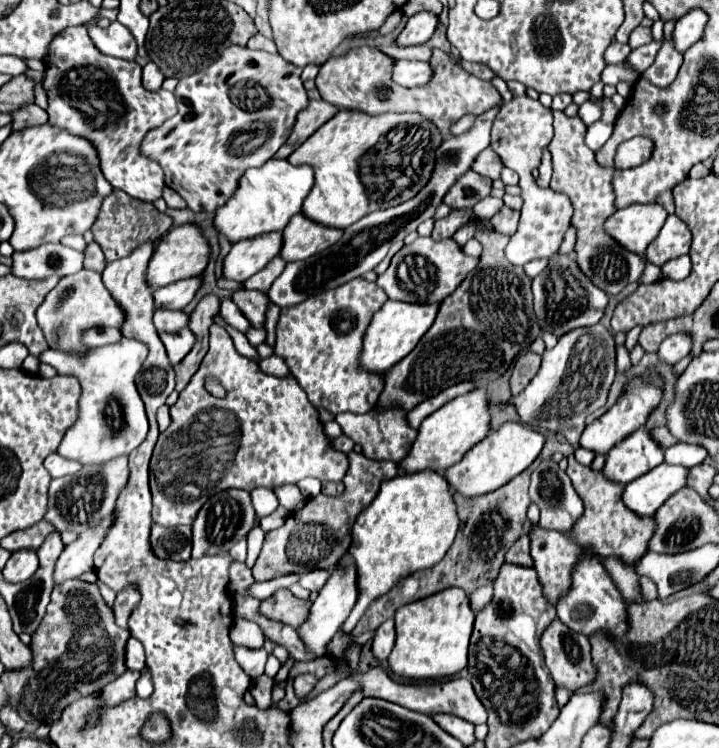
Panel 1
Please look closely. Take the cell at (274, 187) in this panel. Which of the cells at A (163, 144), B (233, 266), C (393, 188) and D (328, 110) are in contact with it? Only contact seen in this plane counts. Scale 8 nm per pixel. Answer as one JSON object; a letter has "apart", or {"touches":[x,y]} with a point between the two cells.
{"A":{"touches":[240,178]},"B":{"touches":[257,236]},"C":{"touches":[314,178]},"D":{"touches":[281,158]}}

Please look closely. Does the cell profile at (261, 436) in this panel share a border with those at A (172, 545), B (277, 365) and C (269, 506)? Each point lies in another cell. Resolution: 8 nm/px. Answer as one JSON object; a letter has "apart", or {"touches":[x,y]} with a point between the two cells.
{"A":{"touches":[172,526]},"B":{"touches":[269,373]},"C":{"touches":[260,486]}}

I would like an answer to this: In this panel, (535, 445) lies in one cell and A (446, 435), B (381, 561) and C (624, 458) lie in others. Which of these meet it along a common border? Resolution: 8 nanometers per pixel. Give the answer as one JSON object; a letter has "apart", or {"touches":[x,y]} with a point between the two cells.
{"A":{"touches":[467,451]},"B":{"touches":[448,481]},"C":"apart"}

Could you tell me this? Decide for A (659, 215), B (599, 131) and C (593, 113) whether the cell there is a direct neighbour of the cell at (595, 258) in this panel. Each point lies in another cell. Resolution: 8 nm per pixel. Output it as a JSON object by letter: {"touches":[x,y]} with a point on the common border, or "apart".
{"A":{"touches":[616,240]},"B":{"touches":[586,142]},"C":{"touches":[582,120]}}

